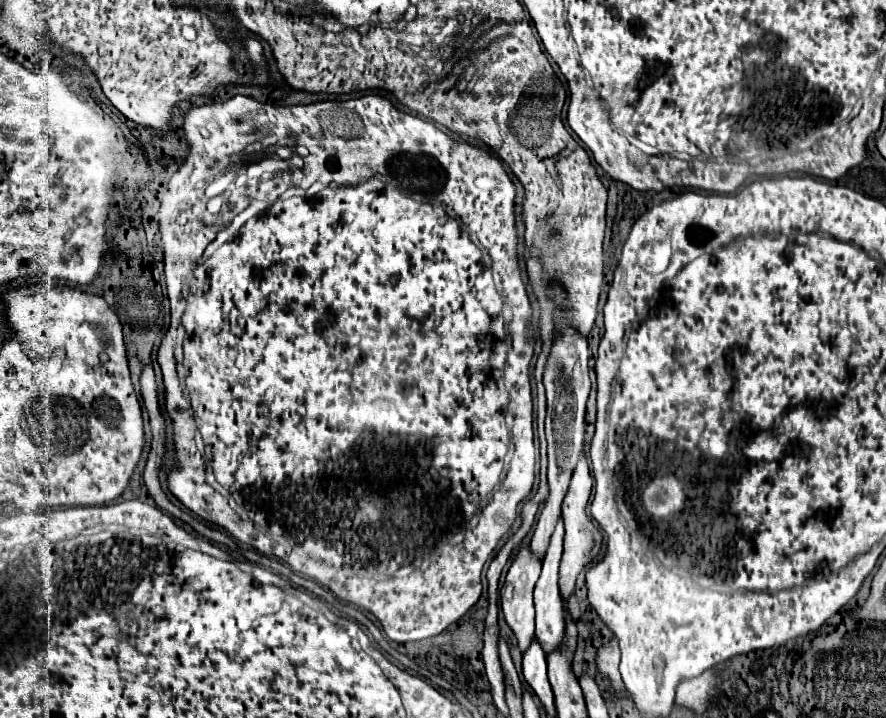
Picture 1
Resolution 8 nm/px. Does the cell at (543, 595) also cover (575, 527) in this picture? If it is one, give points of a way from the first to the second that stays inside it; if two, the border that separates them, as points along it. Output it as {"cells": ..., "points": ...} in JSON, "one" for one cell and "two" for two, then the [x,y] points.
{"cells":"two","points":[[561,516],[564,518],[565,525],[563,555],[559,570],[559,588],[560,595],[563,597],[563,600]]}

